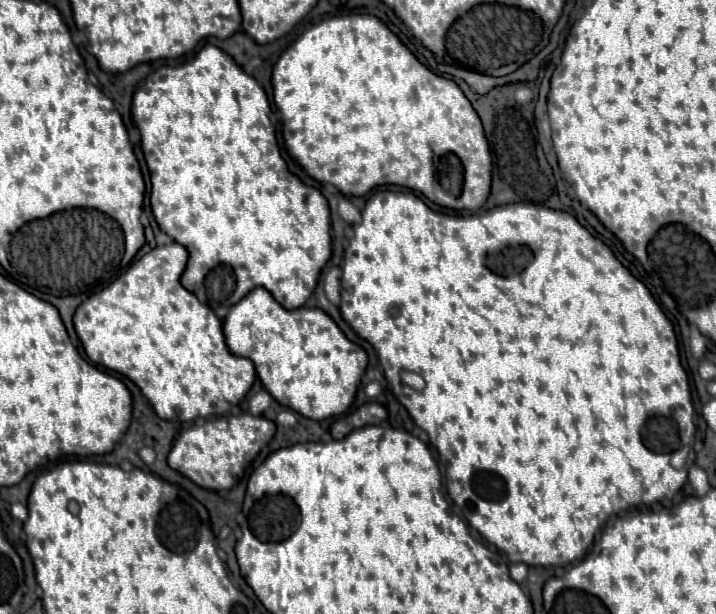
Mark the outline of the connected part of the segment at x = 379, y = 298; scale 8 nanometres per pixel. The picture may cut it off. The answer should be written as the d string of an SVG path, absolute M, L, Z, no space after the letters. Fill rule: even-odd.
M380 190L374 196L371 196L362 210L362 222L354 226L354 236L346 248L344 254L344 266L342 266L342 302L340 302L340 312L344 316L344 320L354 328L354 332L368 340L380 358L380 364L384 368L384 376L392 388L392 392L396 394L396 398L406 406L406 410L410 412L410 416L414 418L414 422L428 434L430 444L438 450L438 458L442 466L446 468L446 488L450 498L462 508L462 514L466 516L466 520L470 522L470 526L474 530L478 530L490 544L494 544L498 550L506 552L506 556L510 558L510 562L524 562L528 566L566 566L572 564L574 560L580 560L586 552L588 546L594 542L596 530L600 530L600 526L612 516L618 514L622 510L630 510L634 506L640 504L652 504L652 502L660 502L664 496L666 498L674 498L674 494L684 486L686 482L686 474L688 468L694 464L694 406L692 406L692 394L690 394L690 382L688 382L688 374L682 368L680 362L680 350L678 350L678 340L674 334L674 326L668 320L668 316L662 312L662 308L658 306L658 302L654 300L654 296L650 294L650 290L630 274L630 270L614 256L614 252L600 240L596 240L572 214L562 212L562 210L552 210L546 206L538 206L538 204L506 204L506 206L496 206L492 210L486 210L482 214L470 214L470 216L462 216L462 214L444 214L444 212L434 212L432 208L428 208L414 192L390 192L390 190ZM400 370L410 370L420 374L426 380L426 388L424 390L414 390L410 386L406 386L400 380ZM688 446L688 458L686 464L682 468L674 468L670 464L670 458L674 452L678 452L680 448Z

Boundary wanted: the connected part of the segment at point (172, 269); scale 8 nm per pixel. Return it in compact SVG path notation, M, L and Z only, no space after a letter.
M172 242L166 246L156 246L136 260L110 286L82 302L74 314L74 328L82 340L86 356L94 364L124 374L140 386L142 394L150 400L160 418L192 422L196 418L224 416L230 406L238 404L246 396L256 380L256 372L252 360L236 356L228 350L222 320L212 312L212 308L202 304L196 294L188 292L180 284L186 262L188 250L182 244Z

